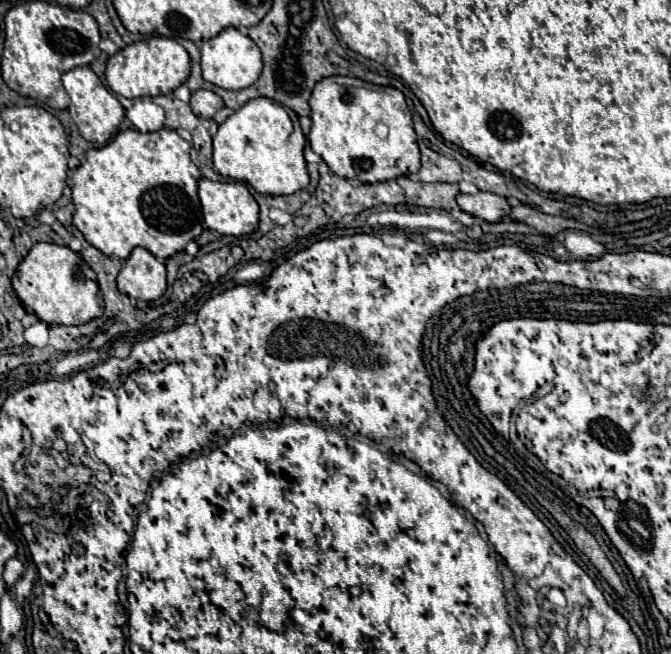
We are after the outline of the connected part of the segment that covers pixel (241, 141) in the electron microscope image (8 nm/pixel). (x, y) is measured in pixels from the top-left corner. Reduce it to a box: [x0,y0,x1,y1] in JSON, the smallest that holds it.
[214,97,310,195]

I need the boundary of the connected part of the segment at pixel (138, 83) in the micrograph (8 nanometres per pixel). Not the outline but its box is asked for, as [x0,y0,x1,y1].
[106,37,190,99]

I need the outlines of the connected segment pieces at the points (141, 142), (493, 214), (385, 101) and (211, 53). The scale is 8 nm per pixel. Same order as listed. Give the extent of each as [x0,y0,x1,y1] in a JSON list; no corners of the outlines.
[[74,129,202,259],[456,193,510,221],[308,77,420,183],[200,27,262,91]]

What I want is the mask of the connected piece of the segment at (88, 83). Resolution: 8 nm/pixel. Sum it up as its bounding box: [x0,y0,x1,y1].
[62,65,124,145]

